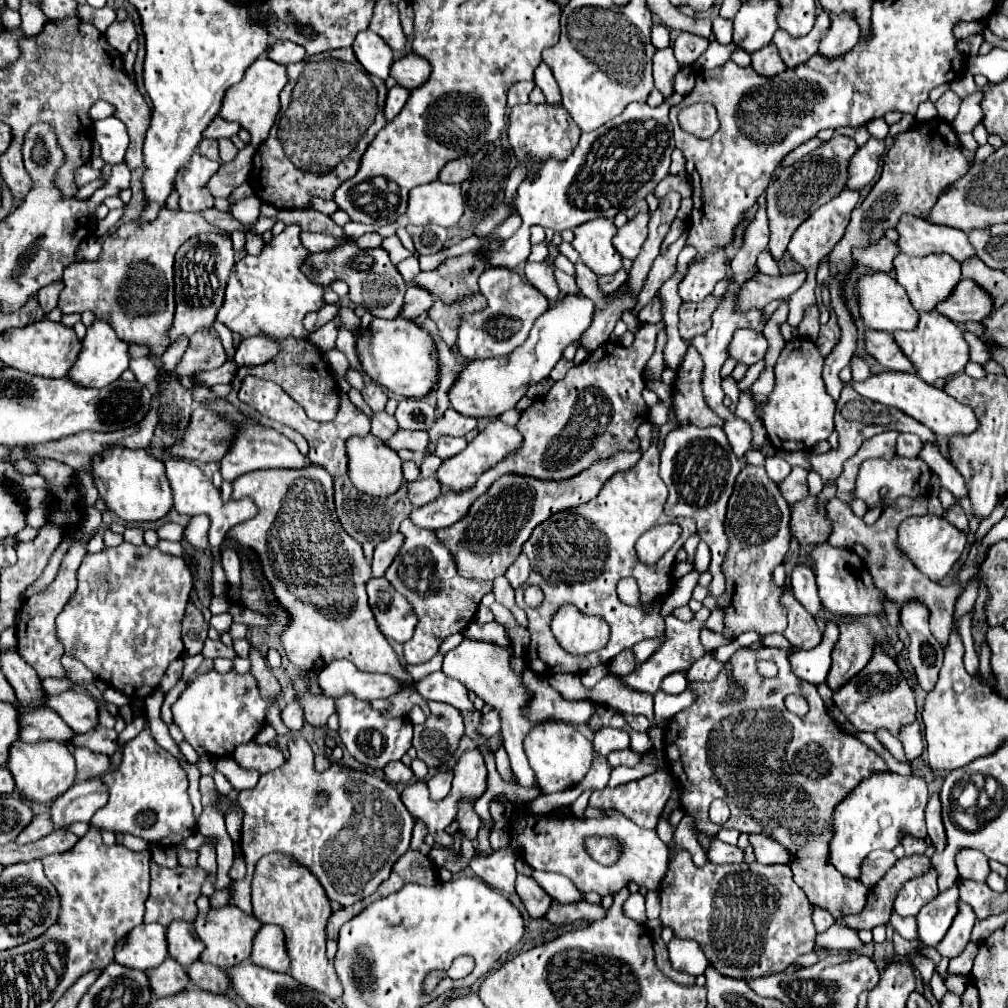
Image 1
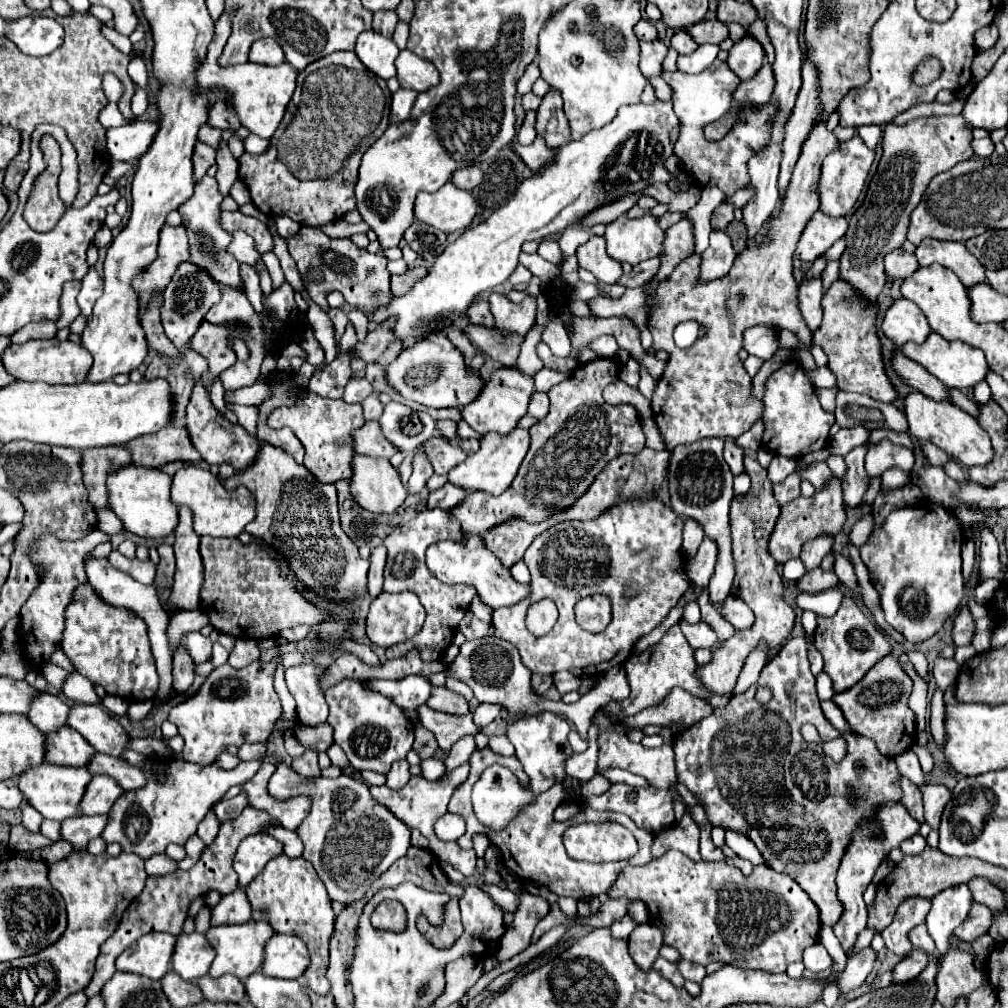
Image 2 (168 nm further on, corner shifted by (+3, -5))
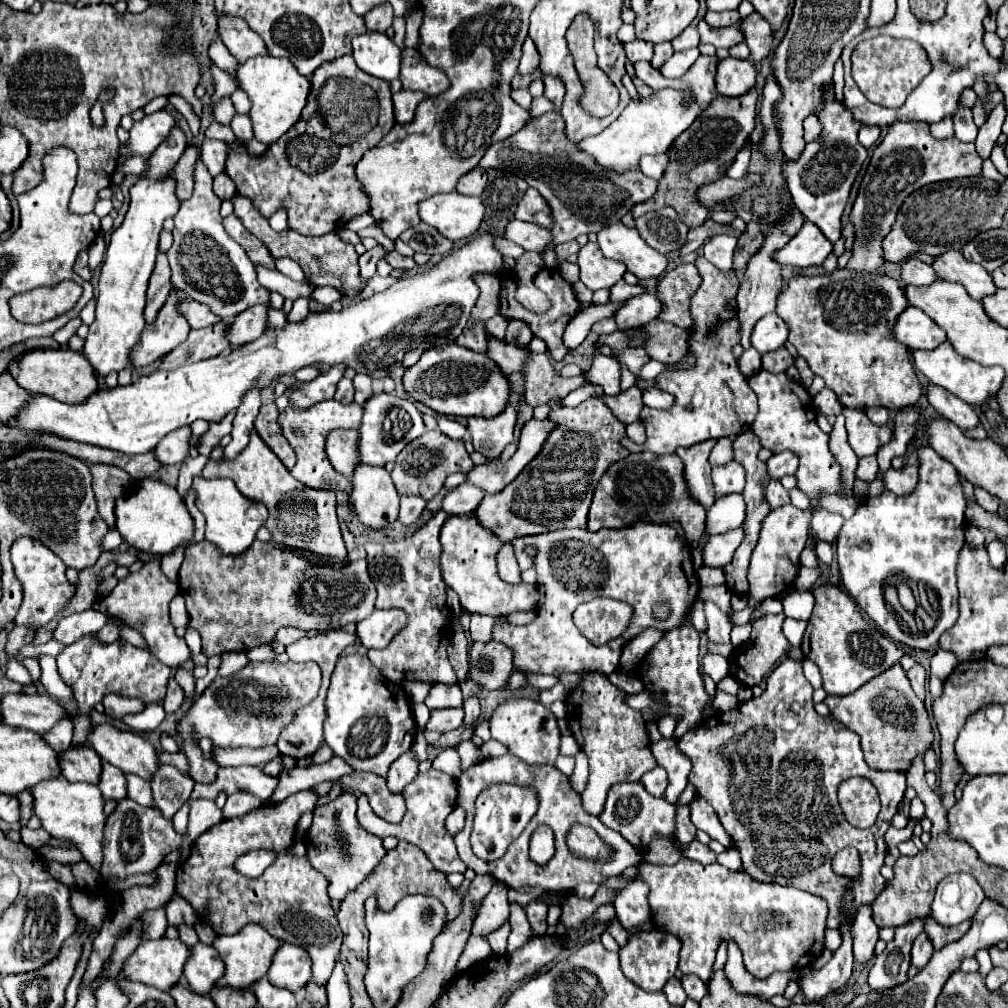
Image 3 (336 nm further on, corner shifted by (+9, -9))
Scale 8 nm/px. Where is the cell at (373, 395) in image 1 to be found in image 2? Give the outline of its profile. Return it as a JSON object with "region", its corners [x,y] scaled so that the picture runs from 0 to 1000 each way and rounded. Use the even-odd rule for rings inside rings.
{"region":[[[358,374],[358,376],[348,376],[342,384],[342,392],[340,392],[340,398],[342,400],[360,400],[360,396],[366,394],[366,390],[370,388],[368,380]]]}

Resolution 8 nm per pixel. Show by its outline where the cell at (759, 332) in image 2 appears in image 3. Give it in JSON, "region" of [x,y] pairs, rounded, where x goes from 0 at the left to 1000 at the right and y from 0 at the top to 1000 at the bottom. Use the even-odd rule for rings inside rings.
{"region":[[[763,311],[753,316],[745,330],[745,342],[755,350],[763,350],[773,346],[781,338],[781,320],[771,311]]]}

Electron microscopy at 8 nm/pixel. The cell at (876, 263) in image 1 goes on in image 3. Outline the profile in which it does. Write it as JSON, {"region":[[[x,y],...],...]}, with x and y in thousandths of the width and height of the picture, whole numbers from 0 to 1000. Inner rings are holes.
{"region":[[[902,257],[894,265],[894,279],[898,283],[922,283],[928,277],[930,277],[928,269],[924,269],[922,263],[918,263],[910,257]]]}

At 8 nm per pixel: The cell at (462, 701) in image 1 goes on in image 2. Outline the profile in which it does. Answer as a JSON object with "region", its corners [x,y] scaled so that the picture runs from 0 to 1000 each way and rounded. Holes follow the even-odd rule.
{"region":[[[406,670],[396,676],[364,676],[370,686],[378,686],[380,689],[388,691],[392,699],[412,705],[414,701],[422,699],[428,689],[428,678],[418,670]]]}

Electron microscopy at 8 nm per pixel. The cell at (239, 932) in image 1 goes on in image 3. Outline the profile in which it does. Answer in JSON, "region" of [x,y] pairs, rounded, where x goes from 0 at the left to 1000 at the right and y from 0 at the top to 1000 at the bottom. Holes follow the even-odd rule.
{"region":[[[247,916],[245,920],[241,920],[233,928],[217,928],[217,930],[213,930],[211,939],[217,943],[219,953],[223,955],[223,967],[215,973],[215,977],[217,979],[227,977],[227,979],[233,979],[233,981],[245,981],[249,975],[253,975],[253,971],[259,971],[259,969],[265,967],[267,957],[269,957],[269,947],[273,947],[277,938],[279,938],[279,934],[273,932],[271,928],[267,928],[255,916]]]}

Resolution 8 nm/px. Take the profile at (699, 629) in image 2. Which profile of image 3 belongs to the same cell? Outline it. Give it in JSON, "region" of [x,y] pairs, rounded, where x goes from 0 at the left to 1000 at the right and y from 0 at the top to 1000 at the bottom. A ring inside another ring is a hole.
{"region":[[[707,648],[697,650],[697,664],[699,664],[701,670],[707,672],[709,678],[713,678],[723,668],[721,654],[717,650],[707,650]]]}

